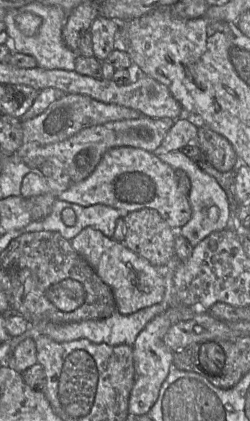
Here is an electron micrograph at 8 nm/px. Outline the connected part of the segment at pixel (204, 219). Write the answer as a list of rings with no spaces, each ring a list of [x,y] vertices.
[[[159,146],[153,153],[175,171],[184,171],[189,177],[191,183],[189,202],[192,217],[188,223],[180,228],[179,233],[184,236],[192,246],[195,247],[211,233],[224,230],[232,225],[233,212],[227,195],[212,176],[205,173],[195,161],[184,155],[182,151],[167,152],[163,147]]]

